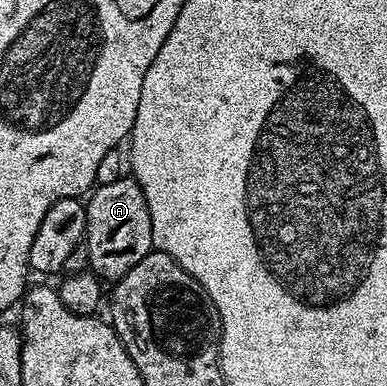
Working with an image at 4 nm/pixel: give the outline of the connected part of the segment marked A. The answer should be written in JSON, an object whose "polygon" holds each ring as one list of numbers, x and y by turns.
{"polygon":[[121,176,112,184,99,185,89,198,85,203,84,239,84,245,90,253,89,269,103,280,117,280,136,268,136,264,140,264,140,260,144,260,144,256,154,250,152,220,148,204,144,200,144,192,133,177]]}

